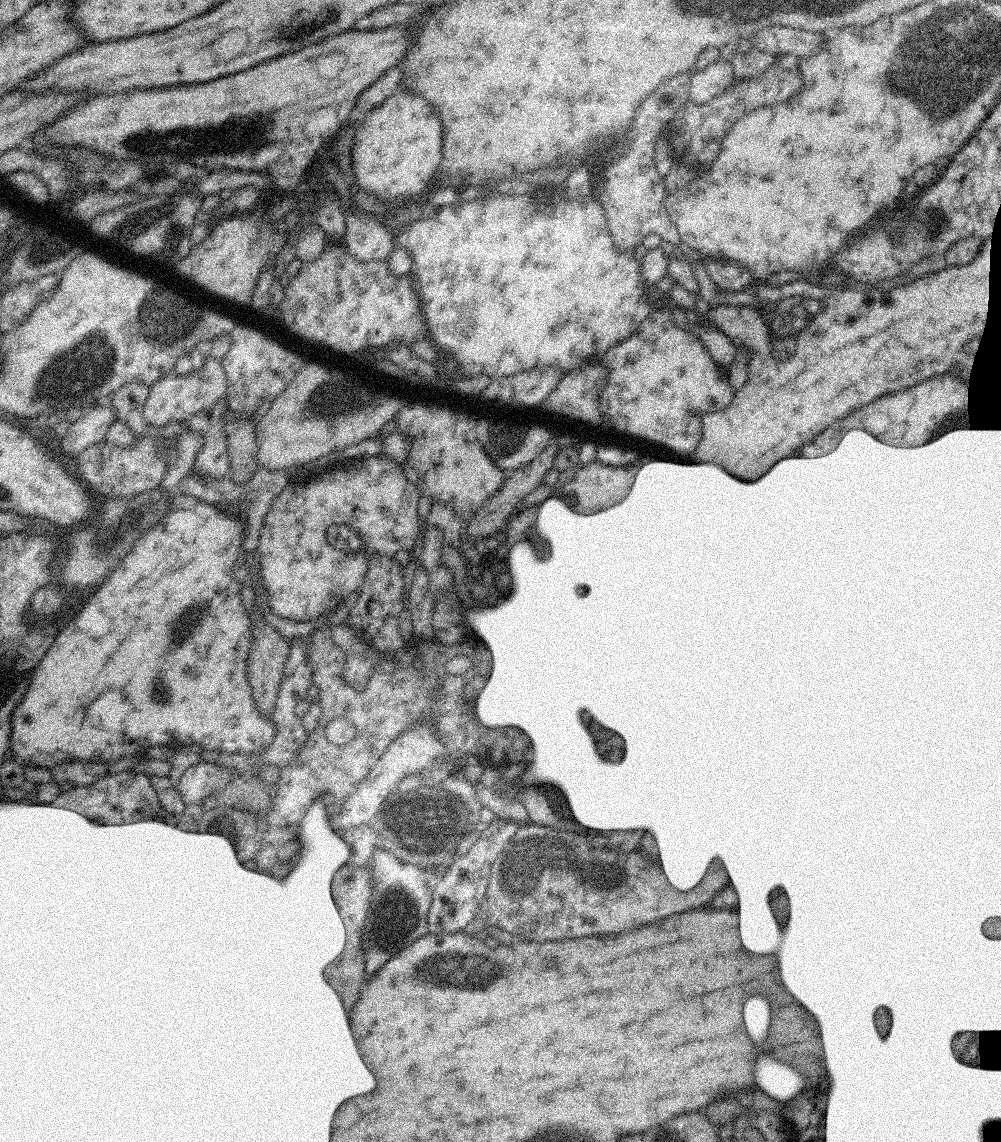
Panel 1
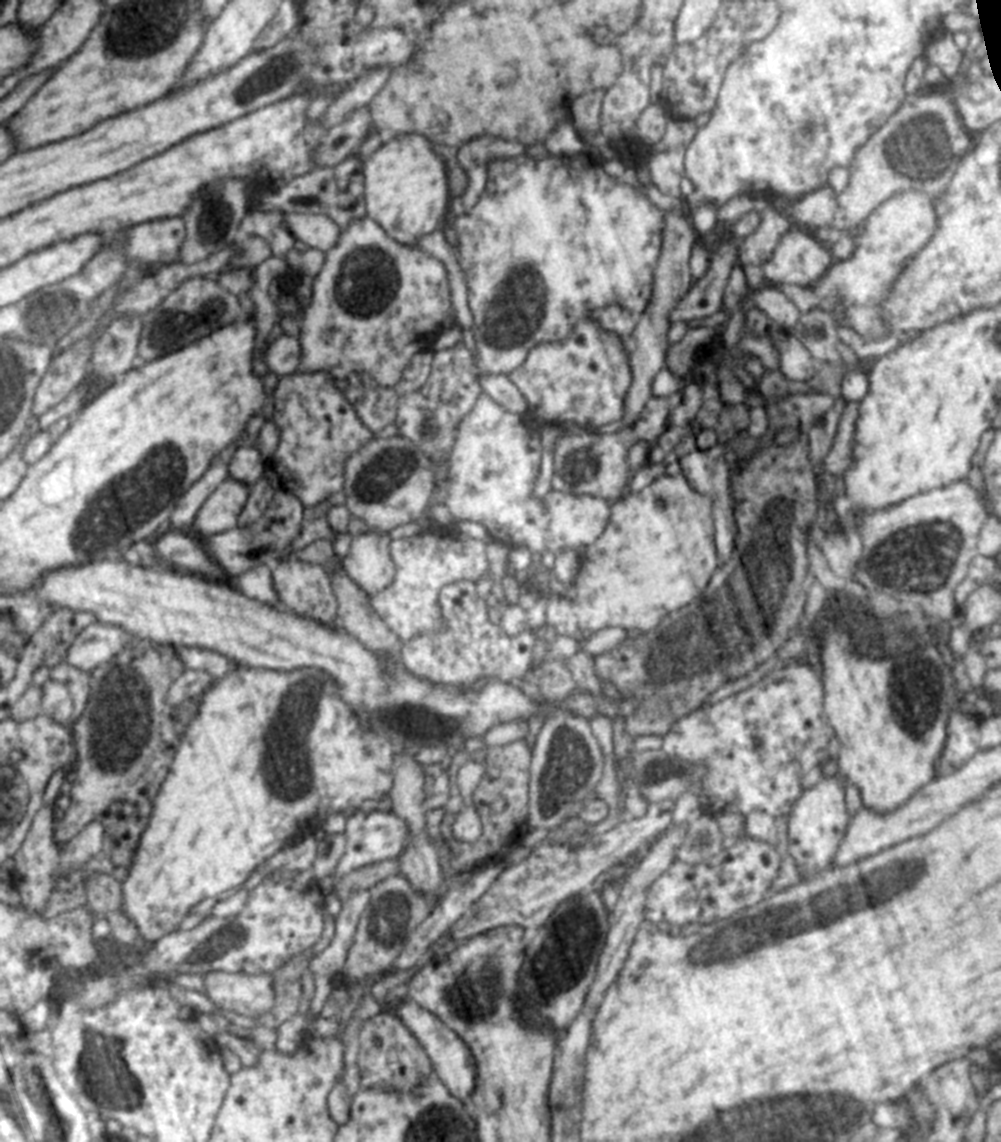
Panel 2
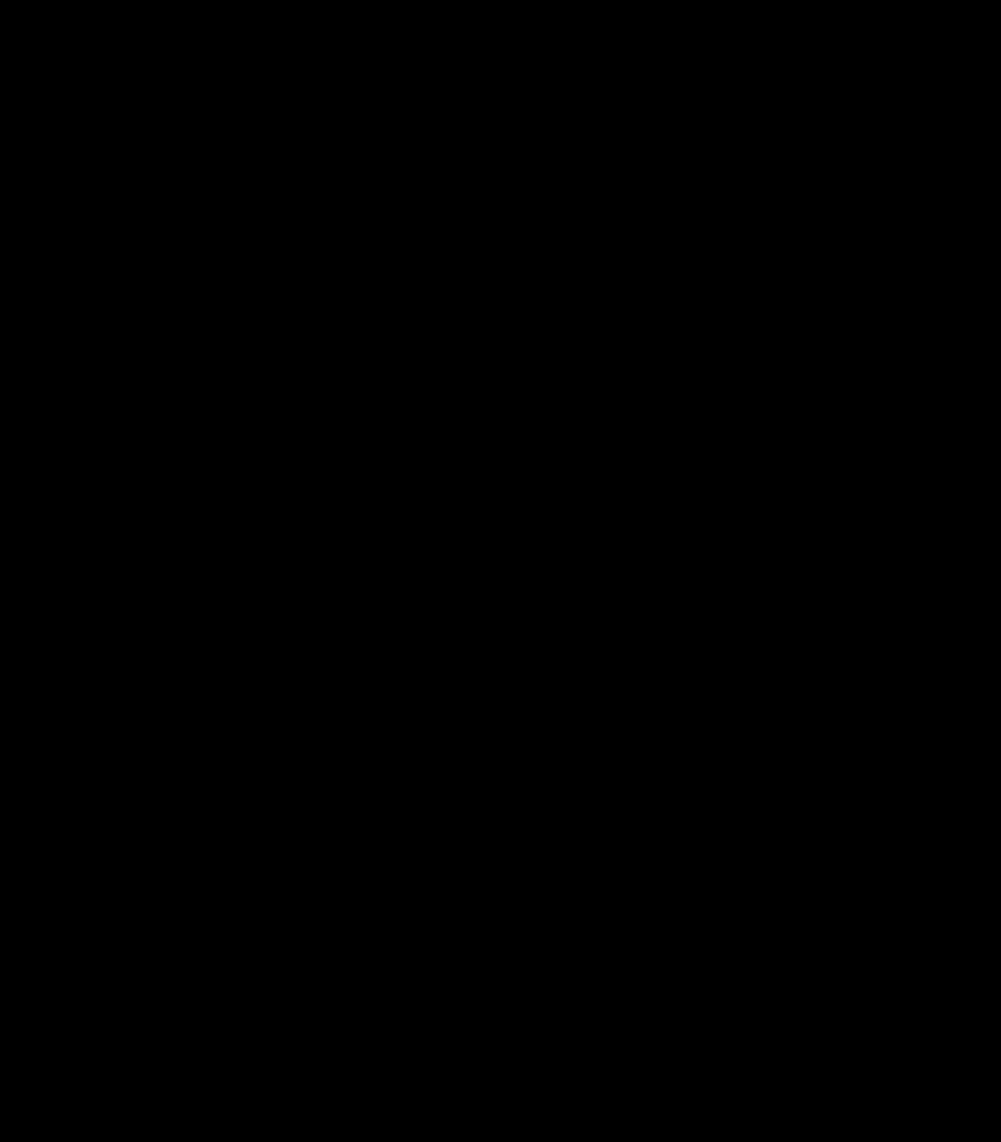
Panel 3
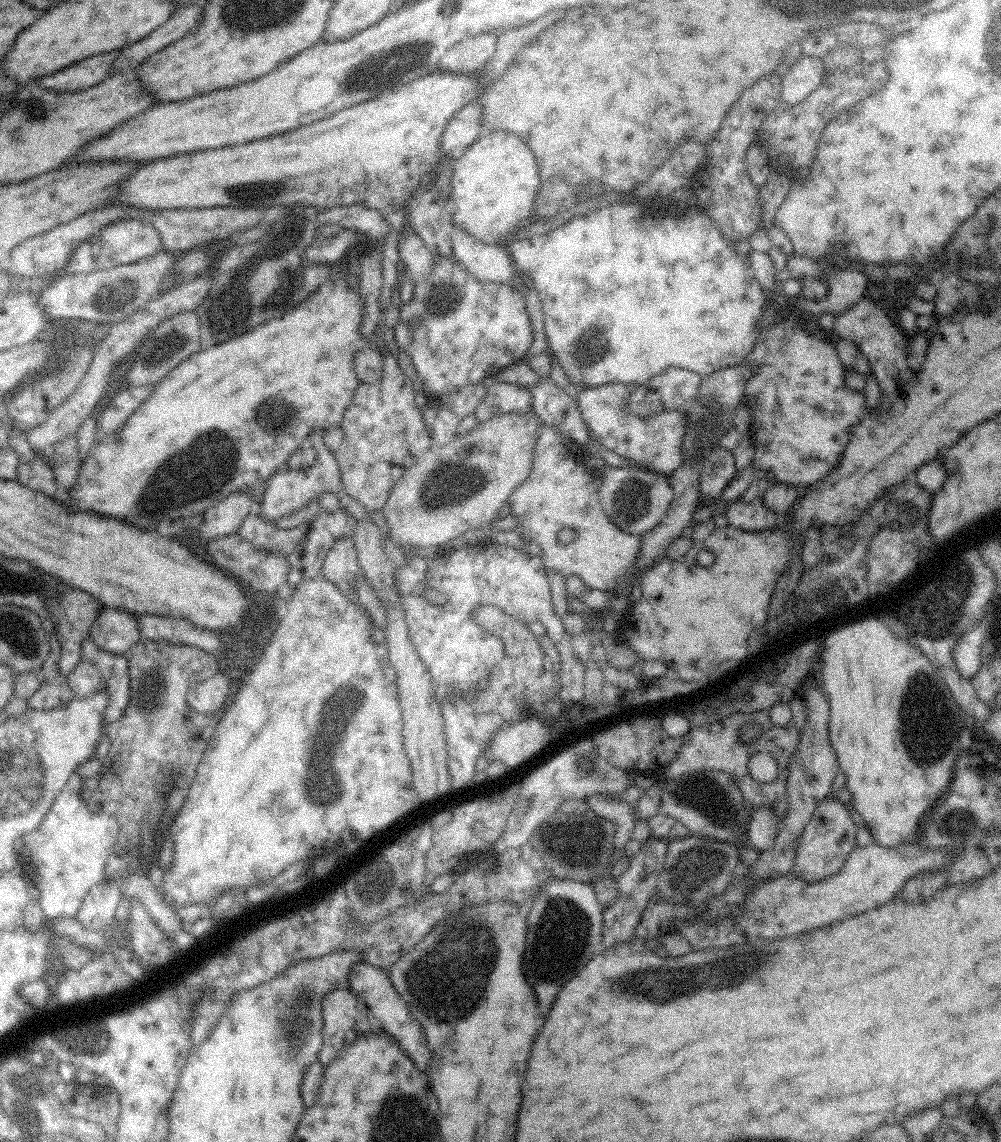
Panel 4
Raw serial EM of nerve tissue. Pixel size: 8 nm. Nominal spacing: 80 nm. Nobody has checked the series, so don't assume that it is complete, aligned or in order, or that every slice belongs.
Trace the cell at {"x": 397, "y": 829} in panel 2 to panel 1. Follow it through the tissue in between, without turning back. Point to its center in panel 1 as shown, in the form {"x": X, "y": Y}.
{"x": 198, "y": 782}

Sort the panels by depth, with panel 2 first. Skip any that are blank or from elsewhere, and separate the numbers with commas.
2, 4, 1

